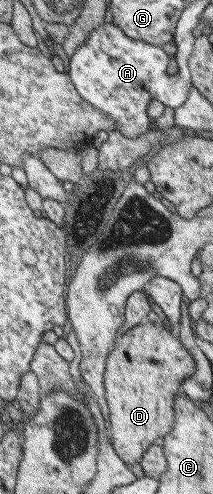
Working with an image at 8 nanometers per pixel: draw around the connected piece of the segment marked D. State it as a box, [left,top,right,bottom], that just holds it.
[103,320,194,463]

